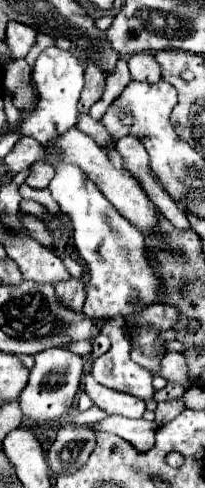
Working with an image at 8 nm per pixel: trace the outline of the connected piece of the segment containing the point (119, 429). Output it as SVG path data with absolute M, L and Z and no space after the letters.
M110 415L108 419L96 423L94 427L98 431L108 431L126 441L132 441L138 451L148 451L154 443L154 433L156 433L158 425L154 421L146 421L144 418L128 419L128 417L120 415Z

